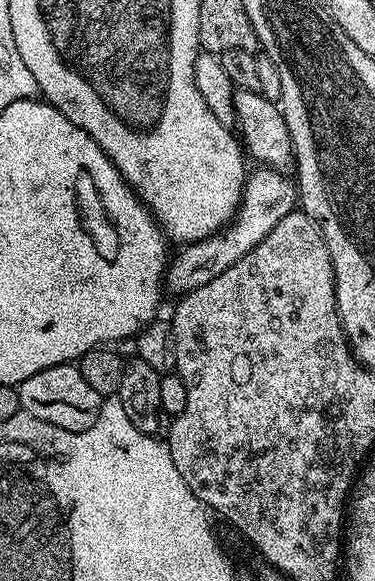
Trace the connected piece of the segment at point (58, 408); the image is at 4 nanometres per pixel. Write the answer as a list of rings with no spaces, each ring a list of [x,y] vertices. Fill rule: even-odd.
[[[76,364],[46,368],[21,382],[18,389],[23,413],[38,420],[46,420],[46,424],[54,424],[63,430],[82,432],[96,423],[100,415],[102,395],[94,392],[90,384],[86,384],[86,376],[82,376],[79,365]]]

